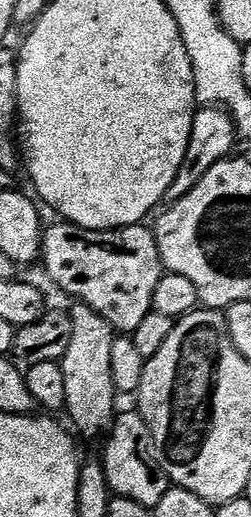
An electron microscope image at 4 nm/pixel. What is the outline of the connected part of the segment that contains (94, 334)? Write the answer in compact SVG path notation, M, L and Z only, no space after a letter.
M74 304L69 313L71 341L59 364L63 371L63 384L67 387L64 412L69 413L73 425L85 437L97 437L106 432L115 420L113 404L119 400L117 388L111 379L111 347L115 330L91 307Z

